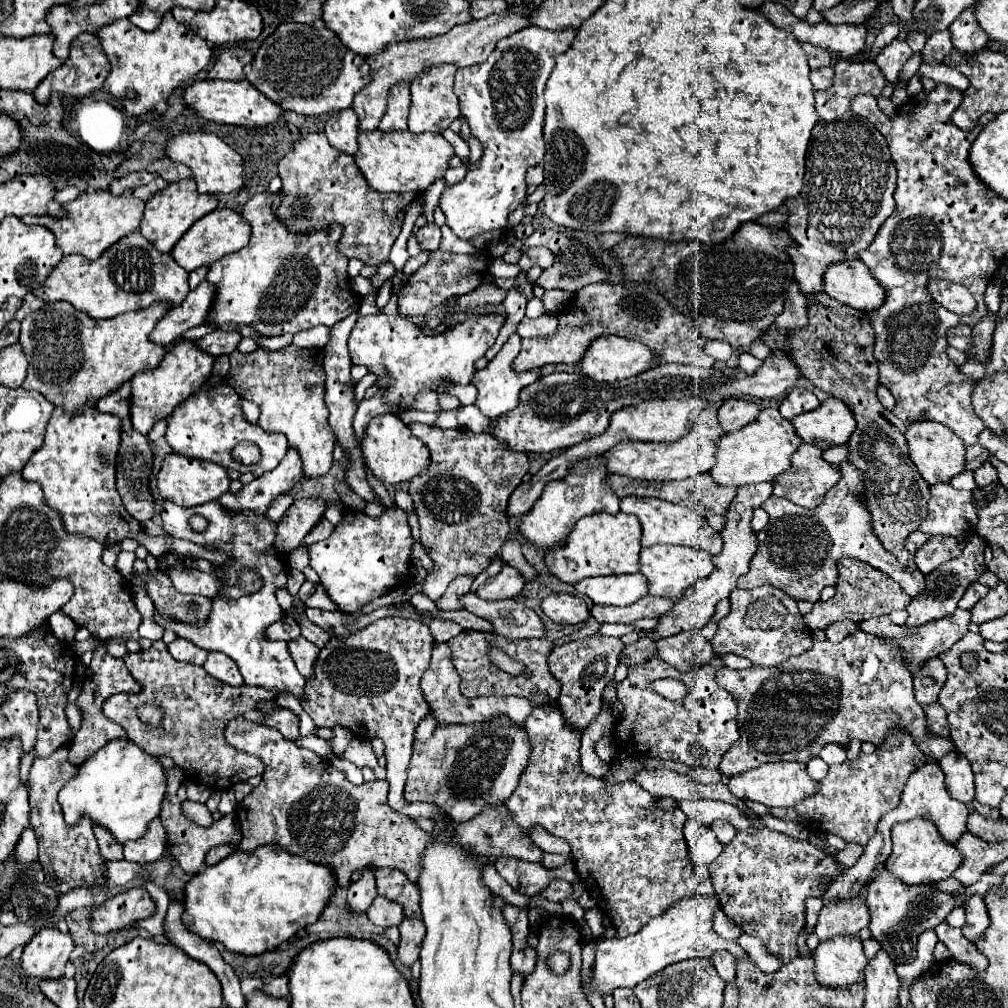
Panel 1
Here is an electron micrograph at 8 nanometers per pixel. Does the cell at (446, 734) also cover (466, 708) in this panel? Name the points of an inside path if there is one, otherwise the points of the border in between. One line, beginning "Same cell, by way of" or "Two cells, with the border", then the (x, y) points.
Two cells, with the border (437, 725), (478, 724), (483, 722), (491, 722), (491, 720), (493, 718), (496, 718), (497, 716), (504, 716), (507, 717), (512, 723), (523, 726)

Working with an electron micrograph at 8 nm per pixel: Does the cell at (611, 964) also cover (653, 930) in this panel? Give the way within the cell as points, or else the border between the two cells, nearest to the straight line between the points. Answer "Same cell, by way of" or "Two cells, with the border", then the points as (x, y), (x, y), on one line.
Same cell, by way of (635, 951)

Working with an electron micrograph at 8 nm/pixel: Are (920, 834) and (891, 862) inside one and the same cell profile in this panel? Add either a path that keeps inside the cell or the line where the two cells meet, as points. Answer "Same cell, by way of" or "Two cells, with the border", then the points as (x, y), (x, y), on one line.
Same cell, by way of (916, 853), (890, 863)

